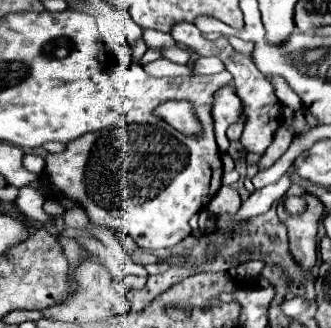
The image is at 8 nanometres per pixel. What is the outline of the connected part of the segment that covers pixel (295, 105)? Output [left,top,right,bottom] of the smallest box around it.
[264,75,302,111]

